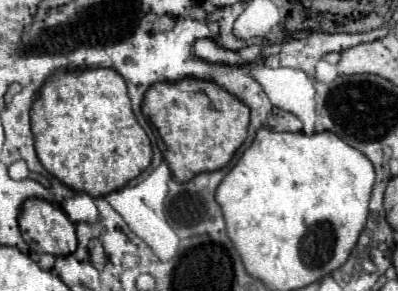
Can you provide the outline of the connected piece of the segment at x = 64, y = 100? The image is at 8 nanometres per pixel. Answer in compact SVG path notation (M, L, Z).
M58 69L38 91L30 121L36 153L46 171L90 197L124 187L152 161L150 139L134 117L124 77L114 69Z

